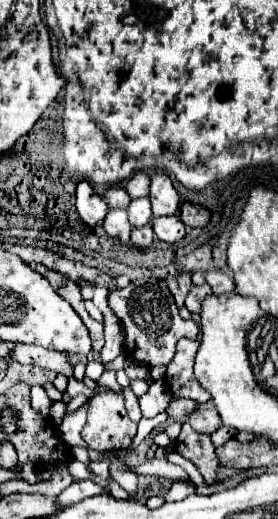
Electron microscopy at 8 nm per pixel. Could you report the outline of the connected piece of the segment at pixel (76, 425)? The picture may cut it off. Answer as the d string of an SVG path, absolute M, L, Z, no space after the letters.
M86 405L78 413L66 413L66 417L64 417L58 433L60 433L60 439L68 447L76 447L76 445L84 445L86 447L86 443L80 437L84 421L86 421Z

